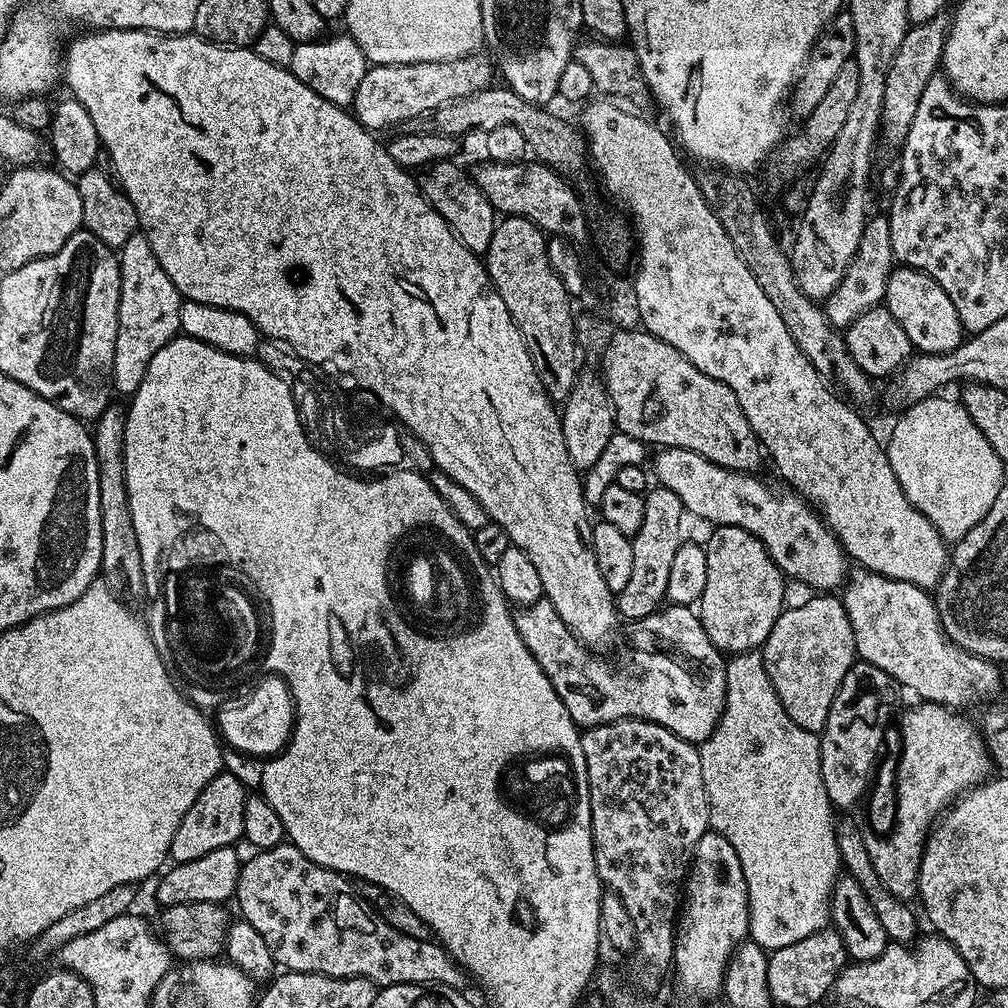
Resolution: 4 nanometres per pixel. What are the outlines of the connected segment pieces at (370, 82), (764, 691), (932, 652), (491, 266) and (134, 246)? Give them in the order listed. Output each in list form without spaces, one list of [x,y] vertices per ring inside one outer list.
[[[469,54],[459,60],[440,63],[377,64],[367,74],[354,94],[350,108],[361,128],[392,128],[395,124],[407,125],[415,116],[427,116],[438,106],[466,98],[489,87],[494,80],[494,64],[487,55]]]
[[[763,651],[737,652],[725,663],[724,669],[726,670],[724,709],[720,715],[720,721],[716,723],[716,729],[699,745],[702,778],[710,806],[708,823],[711,831],[722,834],[722,838],[726,838],[726,842],[730,842],[730,846],[734,846],[734,854],[738,854],[738,862],[742,862],[742,874],[746,878],[746,890],[748,891],[748,934],[751,943],[757,944],[758,947],[765,950],[791,946],[794,942],[802,942],[802,938],[810,938],[810,934],[829,927],[832,891],[842,872],[834,819],[832,820],[834,809],[826,794],[826,786],[822,786],[820,738],[817,733],[798,726],[798,722],[794,722],[794,718],[790,718],[790,714],[786,714],[786,710],[770,682],[770,674],[766,674]]]
[[[856,570],[843,585],[842,599],[854,630],[857,657],[865,664],[878,666],[878,670],[886,670],[901,689],[908,691],[909,688],[914,695],[920,696],[916,698],[921,701],[942,704],[953,710],[962,710],[966,704],[976,704],[979,700],[991,701],[1001,695],[1000,672],[996,669],[999,667],[991,660],[962,650],[947,636],[940,625],[936,601],[925,589],[910,582],[879,576],[877,572]]]
[[[521,216],[503,217],[491,235],[490,246],[484,253],[485,268],[489,283],[510,310],[512,321],[518,326],[523,340],[530,350],[531,361],[538,372],[539,381],[553,403],[562,404],[573,390],[578,379],[576,373],[576,348],[574,311],[570,303],[572,298],[563,286],[561,279],[553,272],[549,264],[547,237],[536,224]]]
[[[143,234],[126,238],[126,242],[118,249],[120,261],[120,301],[118,302],[118,338],[114,350],[114,366],[112,367],[112,386],[124,398],[142,386],[142,378],[146,378],[146,370],[150,366],[150,358],[162,350],[180,332],[180,291],[170,282],[166,270],[158,262],[150,242]]]

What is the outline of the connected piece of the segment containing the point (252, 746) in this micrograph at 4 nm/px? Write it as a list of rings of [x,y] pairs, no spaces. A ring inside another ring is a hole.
[[[273,674],[261,679],[253,688],[252,694],[234,706],[226,707],[216,717],[221,739],[243,755],[254,758],[266,758],[283,751],[291,739],[292,726],[295,723],[295,705],[288,684]]]

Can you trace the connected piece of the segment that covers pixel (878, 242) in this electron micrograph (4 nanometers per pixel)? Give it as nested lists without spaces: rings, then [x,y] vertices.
[[[873,215],[862,230],[860,249],[850,262],[842,282],[823,305],[824,315],[834,326],[847,326],[866,310],[883,305],[886,282],[894,267],[894,257],[890,246],[890,222],[887,215]]]

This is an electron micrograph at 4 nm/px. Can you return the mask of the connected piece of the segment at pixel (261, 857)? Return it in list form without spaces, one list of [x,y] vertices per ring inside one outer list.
[[[290,842],[252,855],[256,856],[249,860],[247,857],[240,865],[234,904],[240,907],[239,915],[243,920],[250,922],[250,926],[254,926],[258,934],[262,934],[266,946],[270,946],[270,954],[281,969],[334,978],[361,976],[377,986],[441,984],[451,988],[465,987],[466,973],[446,949],[432,940],[410,938],[388,925],[375,907],[361,896],[357,885],[349,877],[323,868],[318,862],[306,858],[306,854],[302,854],[302,850],[298,850]]]

